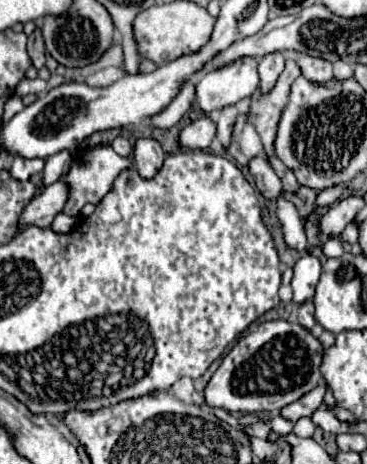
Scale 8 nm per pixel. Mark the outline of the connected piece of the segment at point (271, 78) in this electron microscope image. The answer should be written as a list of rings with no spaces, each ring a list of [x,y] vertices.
[[[273,53],[273,55],[265,55],[259,61],[259,77],[261,77],[261,93],[269,93],[269,89],[273,89],[273,85],[277,83],[277,77],[281,75],[285,65],[285,55],[283,53]]]

